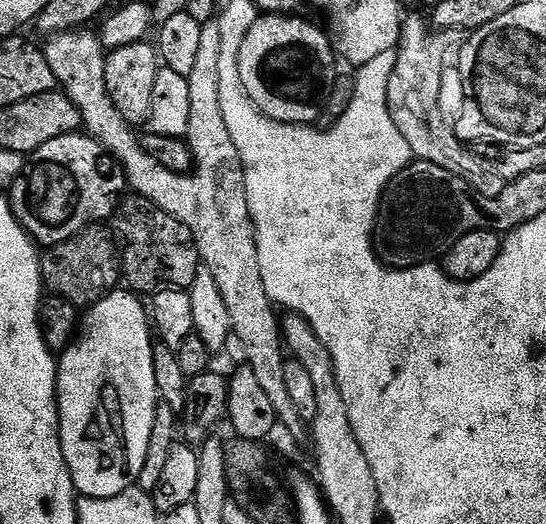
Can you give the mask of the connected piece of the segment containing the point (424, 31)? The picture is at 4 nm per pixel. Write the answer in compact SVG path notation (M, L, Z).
M420 16L403 17L400 25L400 42L396 45L396 61L394 62L394 74L390 74L388 83L388 109L390 118L398 130L402 130L402 138L410 146L413 157L424 162L438 162L443 168L450 169L458 178L462 178L468 183L468 187L480 196L498 198L502 194L506 181L502 174L498 174L498 166L488 159L487 155L475 156L471 152L469 145L456 137L455 131L444 121L444 116L440 113L440 91L444 88L444 59L448 56L448 51L452 48L453 37L443 30L430 30L427 19Z

